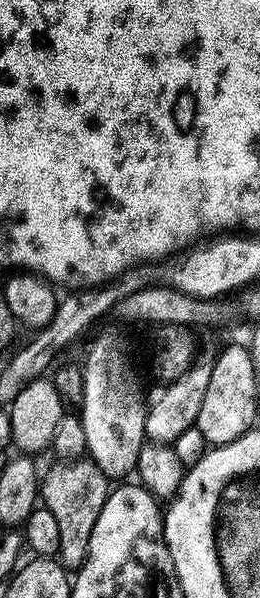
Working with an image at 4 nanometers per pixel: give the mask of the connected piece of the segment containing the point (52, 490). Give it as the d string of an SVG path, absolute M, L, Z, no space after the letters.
M61 458L49 469L44 469L39 480L39 500L51 515L55 517L55 523L59 525L59 560L66 569L76 570L84 564L87 558L87 550L91 542L91 530L95 530L95 522L99 522L99 514L103 514L103 506L107 502L111 491L111 481L103 474L103 470L88 458Z

